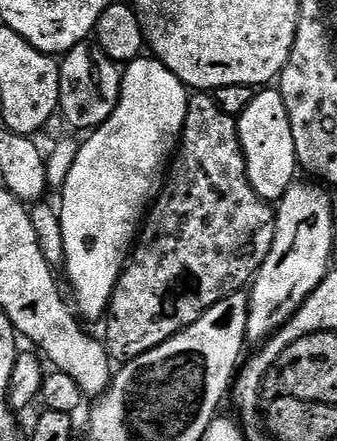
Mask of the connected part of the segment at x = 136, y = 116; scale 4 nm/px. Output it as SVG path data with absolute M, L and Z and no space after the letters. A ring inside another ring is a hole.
M139 56L122 70L122 91L112 116L81 143L67 182L60 189L60 213L66 257L64 271L74 289L77 313L83 319L101 319L110 309L110 297L132 253L147 207L162 192L168 163L180 145L189 103L188 87L164 63L153 56Z

